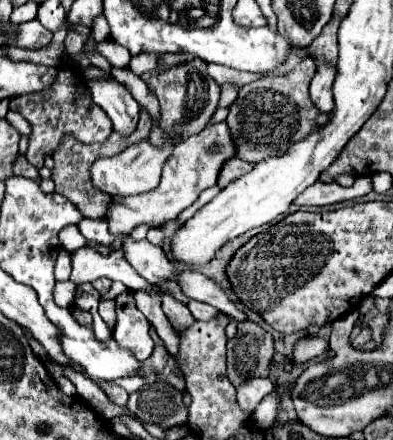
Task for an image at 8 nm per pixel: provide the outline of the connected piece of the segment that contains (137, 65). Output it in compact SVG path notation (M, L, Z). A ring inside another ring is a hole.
M141 53L141 55L135 55L131 57L131 63L129 63L129 69L137 75L145 73L145 71L153 71L159 67L159 61L161 61L161 53Z

